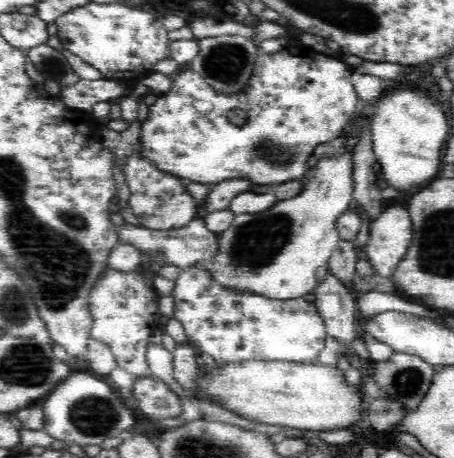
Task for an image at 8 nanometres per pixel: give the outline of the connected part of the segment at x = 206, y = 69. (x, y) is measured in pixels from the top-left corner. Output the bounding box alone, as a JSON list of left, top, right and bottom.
[188,35,261,96]

